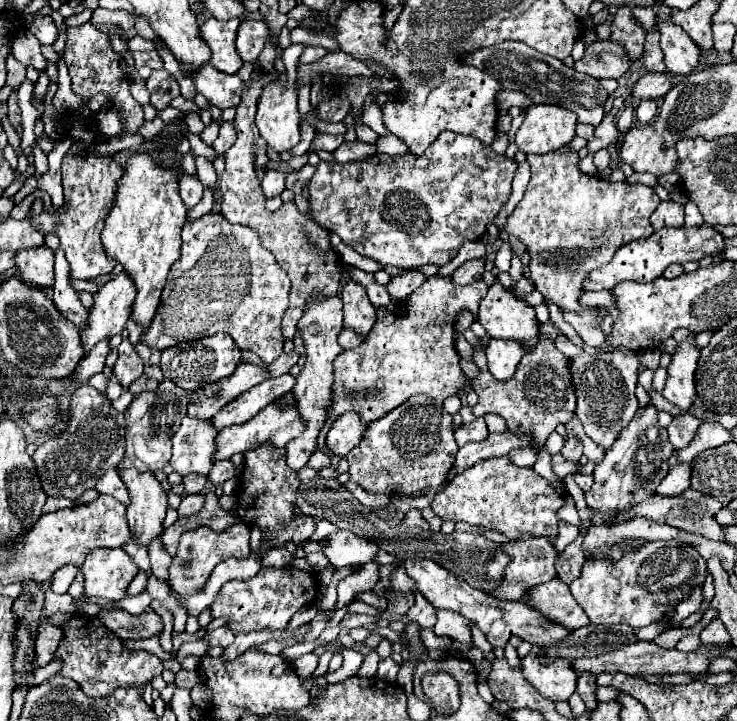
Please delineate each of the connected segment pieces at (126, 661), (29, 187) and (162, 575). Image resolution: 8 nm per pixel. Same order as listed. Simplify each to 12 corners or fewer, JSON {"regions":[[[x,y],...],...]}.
{"regions":[[[97,617],[61,623],[53,659],[87,697],[143,689],[157,655],[123,647]],[[32,176],[13,196],[15,204],[37,189],[37,179]],[[161,537],[149,543],[151,571],[167,579],[171,555],[163,549]]]}

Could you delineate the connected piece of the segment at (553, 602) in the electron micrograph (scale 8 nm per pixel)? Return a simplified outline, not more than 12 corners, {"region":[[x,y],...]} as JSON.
{"region":[[561,579],[537,585],[529,607],[569,631],[589,625]]}

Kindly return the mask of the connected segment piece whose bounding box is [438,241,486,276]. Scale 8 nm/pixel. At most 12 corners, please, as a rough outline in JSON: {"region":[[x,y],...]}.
{"region":[[466,241],[457,255],[440,268],[438,275],[450,276],[464,262],[486,259],[485,245]]}

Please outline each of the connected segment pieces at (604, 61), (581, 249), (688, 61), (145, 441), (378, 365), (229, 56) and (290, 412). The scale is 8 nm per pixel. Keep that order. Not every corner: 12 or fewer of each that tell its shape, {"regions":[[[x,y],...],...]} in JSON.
{"regions":[[[597,39],[575,71],[595,79],[619,79],[631,61],[623,47]],[[569,145],[527,155],[531,181],[505,231],[535,289],[561,309],[587,273],[653,233],[647,185],[601,181]],[[659,5],[661,49],[667,71],[689,75],[701,49],[669,21]],[[165,379],[125,411],[119,465],[161,471],[195,389]],[[429,277],[335,359],[331,415],[371,423],[467,383],[455,321],[487,285]],[[209,19],[201,37],[211,65],[235,75],[243,61],[235,49],[241,21]],[[271,403],[243,425],[221,429],[213,461],[285,447],[299,435],[299,411]]]}

